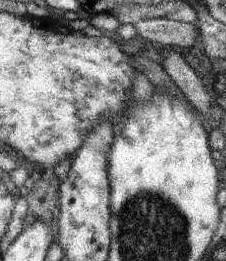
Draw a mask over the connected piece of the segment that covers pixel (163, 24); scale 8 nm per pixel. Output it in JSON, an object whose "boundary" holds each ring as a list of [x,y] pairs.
{"boundary":[[[165,18],[144,19],[134,25],[136,34],[166,49],[190,48],[198,34],[196,26]]]}

